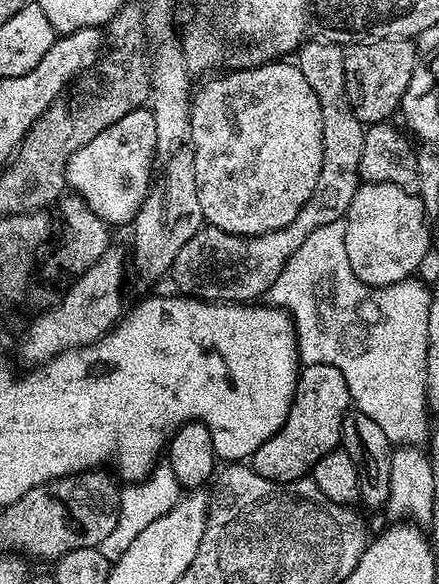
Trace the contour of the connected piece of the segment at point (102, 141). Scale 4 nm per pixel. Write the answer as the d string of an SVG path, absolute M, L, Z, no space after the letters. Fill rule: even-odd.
M150 108L132 111L117 120L116 124L104 128L67 160L66 181L69 189L82 197L104 222L133 223L151 193L150 169L156 163L156 148L154 111Z

